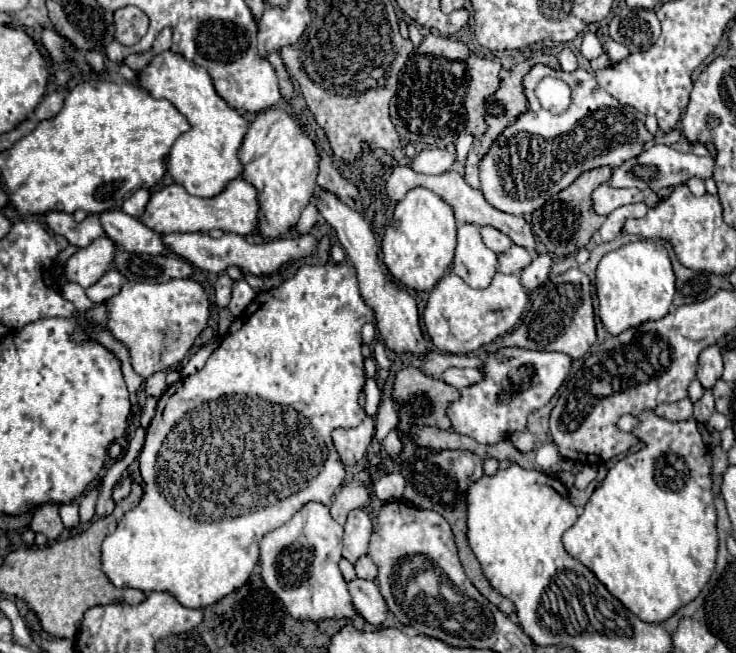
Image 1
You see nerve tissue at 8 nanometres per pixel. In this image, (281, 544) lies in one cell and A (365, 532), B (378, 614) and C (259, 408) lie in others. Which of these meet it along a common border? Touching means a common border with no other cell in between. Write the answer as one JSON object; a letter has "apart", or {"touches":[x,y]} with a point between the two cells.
{"A":{"touches":[341,542]},"B":{"touches":[351,599]},"C":{"touches":[286,521]}}

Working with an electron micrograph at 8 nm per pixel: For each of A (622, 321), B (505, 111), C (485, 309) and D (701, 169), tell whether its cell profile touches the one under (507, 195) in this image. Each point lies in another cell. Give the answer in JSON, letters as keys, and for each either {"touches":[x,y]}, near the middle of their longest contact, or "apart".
{"A":"apart","B":{"touches":[526,98]},"C":"apart","D":{"touches":[628,160]}}

